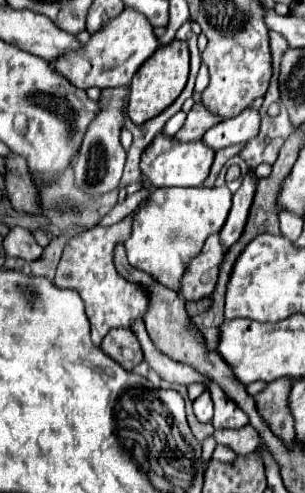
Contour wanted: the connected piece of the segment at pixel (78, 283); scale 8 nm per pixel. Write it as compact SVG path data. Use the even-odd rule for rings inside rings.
M149 199L141 201L133 213L129 213L125 219L121 219L119 223L115 223L111 227L95 225L93 229L73 237L65 245L63 257L57 265L57 273L55 273L57 287L73 287L85 299L85 313L91 321L91 341L95 347L101 345L101 341L109 333L109 329L131 327L133 321L137 321L137 319L141 319L141 315L145 315L145 307L149 307L149 295L145 295L145 287L141 287L141 283L129 283L129 279L125 279L117 273L115 263L113 263L113 251L115 251L117 243L125 243L129 239L133 217L147 203L149 203Z

